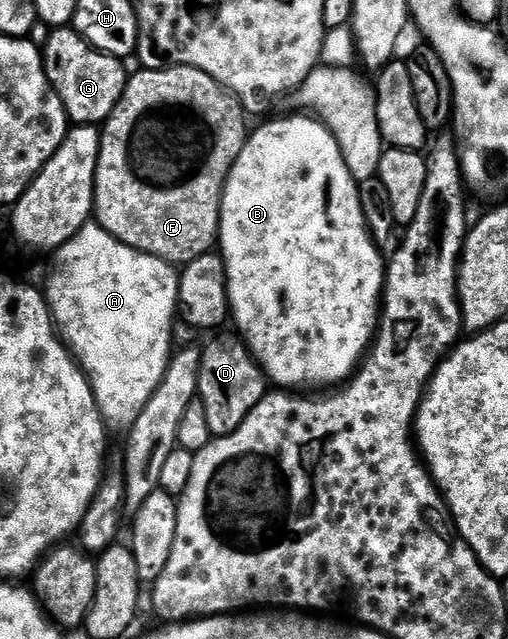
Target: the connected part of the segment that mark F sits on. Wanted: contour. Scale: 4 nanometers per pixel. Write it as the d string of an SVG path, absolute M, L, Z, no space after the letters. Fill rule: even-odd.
M171 64L171 65L168 65L168 66L167 66L167 67L166 67L166 68L163 68L163 69L167 69L167 70L151 70L151 69L155 69L155 68L143 68L143 69L147 69L147 70L143 70L143 71L141 71L141 72L140 72L140 74L135 74L135 73L132 73L132 74L131 74L131 75L130 75L130 77L128 77L128 79L127 79L127 86L126 86L126 87L125 87L125 88L124 88L124 90L123 90L123 95L122 95L122 96L121 96L121 97L120 97L120 98L119 98L119 102L118 102L118 103L117 103L117 104L116 104L116 105L115 105L115 110L114 110L114 111L113 111L113 113L111 113L111 114L110 114L110 115L109 115L109 117L108 117L108 118L107 118L107 120L106 120L106 122L104 122L104 123L102 123L102 126L101 126L101 133L100 133L100 136L99 136L99 159L98 159L98 160L97 160L97 168L96 168L96 169L95 169L95 209L94 209L94 211L93 211L93 218L94 218L94 221L95 221L95 222L96 222L96 223L98 223L98 225L101 225L101 226L103 226L103 227L104 227L104 228L105 228L105 232L109 232L109 233L110 233L110 234L112 234L112 235L113 235L113 237L114 237L114 238L116 238L116 239L117 239L117 240L121 240L121 241L122 241L122 242L124 242L124 243L125 243L125 244L126 244L126 246L132 246L132 247L133 247L133 249L135 249L135 250L140 250L140 252L141 252L141 253L142 253L142 254L152 254L152 255L153 255L153 256L157 256L157 257L158 257L158 258L160 258L160 259L161 259L161 260L165 260L165 261L166 261L166 262L169 262L169 263L172 263L172 264L186 264L186 263L189 263L189 262L192 262L192 260L194 260L194 258L196 258L196 257L197 257L197 256L201 256L201 255L202 255L202 254L205 254L205 253L208 253L208 251L210 251L210 250L211 250L211 249L212 249L212 247L214 247L214 246L215 246L215 245L216 245L216 242L217 242L217 239L218 239L218 237L219 237L219 199L220 199L220 197L221 197L221 191L222 191L222 189L223 189L223 184L224 184L224 178L225 178L225 175L226 175L226 173L227 173L227 171L228 171L228 170L230 170L230 169L231 169L231 166L232 166L232 165L233 165L233 164L234 164L234 163L235 163L235 157L236 157L236 156L238 156L238 154L239 154L239 153L240 153L240 152L241 152L241 148L242 148L242 147L243 147L243 143L244 143L244 141L245 141L245 130L244 130L244 134L243 134L243 118L242 118L242 116L241 116L241 115L239 115L239 110L240 110L240 111L241 111L241 106L240 106L240 103L239 103L239 102L238 102L238 101L236 101L236 99L235 99L235 98L234 98L234 97L232 97L232 95L230 95L230 94L228 94L228 93L227 93L227 91L226 91L226 90L224 90L224 89L223 89L223 87L222 87L222 86L220 86L220 85L219 85L219 83L218 83L218 82L214 82L214 80L213 80L213 79L212 79L212 78L210 78L210 76L209 76L209 75L207 75L207 74L206 74L206 73L205 73L205 72L201 72L201 71L200 71L200 70L198 70L198 69L197 69L197 68L193 68L193 67L192 67L192 66L176 66L176 65L174 65L174 64ZM150 114L151 114L151 127L149 127L149 128L148 128L148 130L147 130L147 134L148 134L148 136L149 136L149 137L151 137L151 139L149 139L149 140L148 140L148 142L147 142L147 134L146 134L146 132L145 132L145 131L143 131L143 130L139 130L139 121L141 121L141 120L142 120L142 118L147 118L147 117L149 117L149 116L150 116ZM146 142L147 142L147 150L139 150L139 149L141 149L141 148L142 148L142 146L143 146L143 145L145 145L145 144L146 144Z

